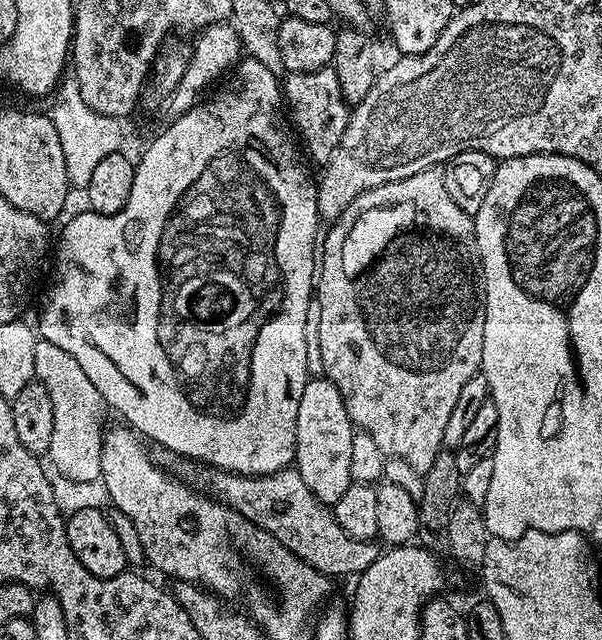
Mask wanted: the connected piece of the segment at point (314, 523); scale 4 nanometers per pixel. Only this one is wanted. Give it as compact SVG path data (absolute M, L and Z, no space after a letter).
M216 469L206 472L205 483L216 498L243 513L247 521L271 533L271 537L291 549L295 557L307 561L307 565L311 565L316 571L322 571L330 577L357 577L376 561L378 544L343 533L339 521L335 521L332 506L319 501L319 497L315 497L315 493L307 489L307 481L303 481L303 477L295 469L277 471L273 475L237 475L233 471Z

